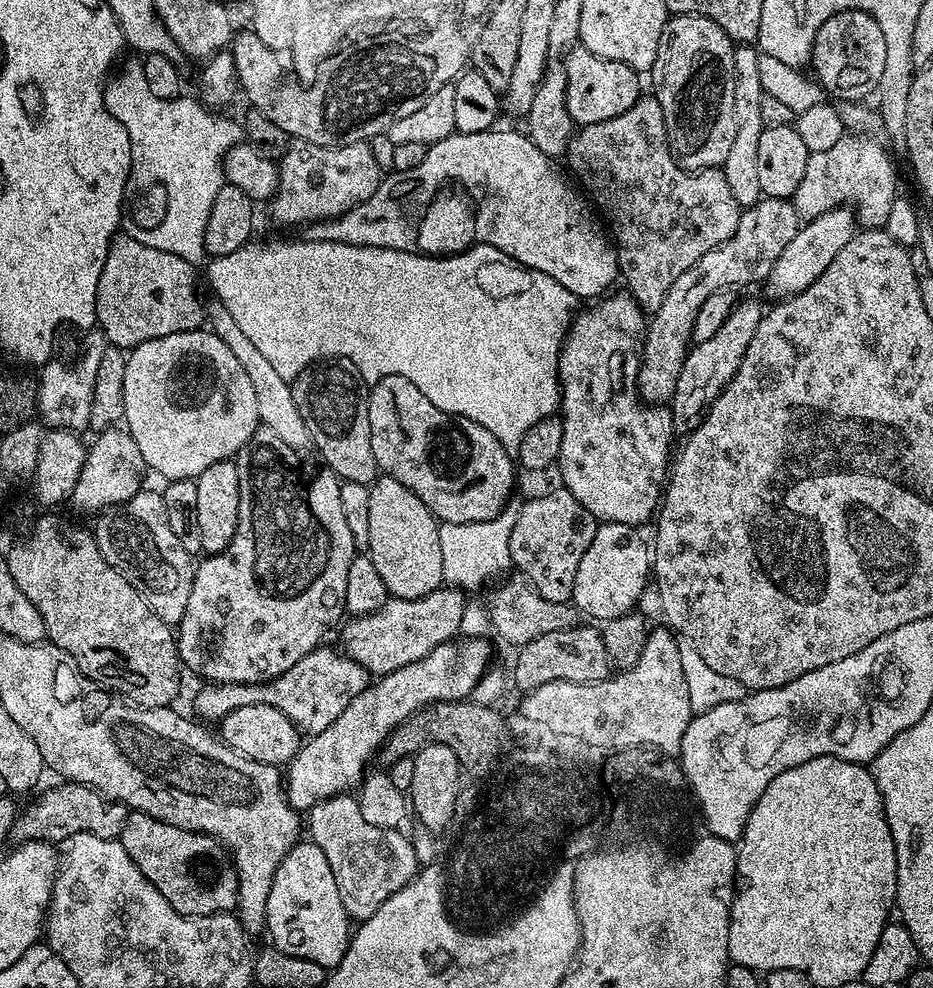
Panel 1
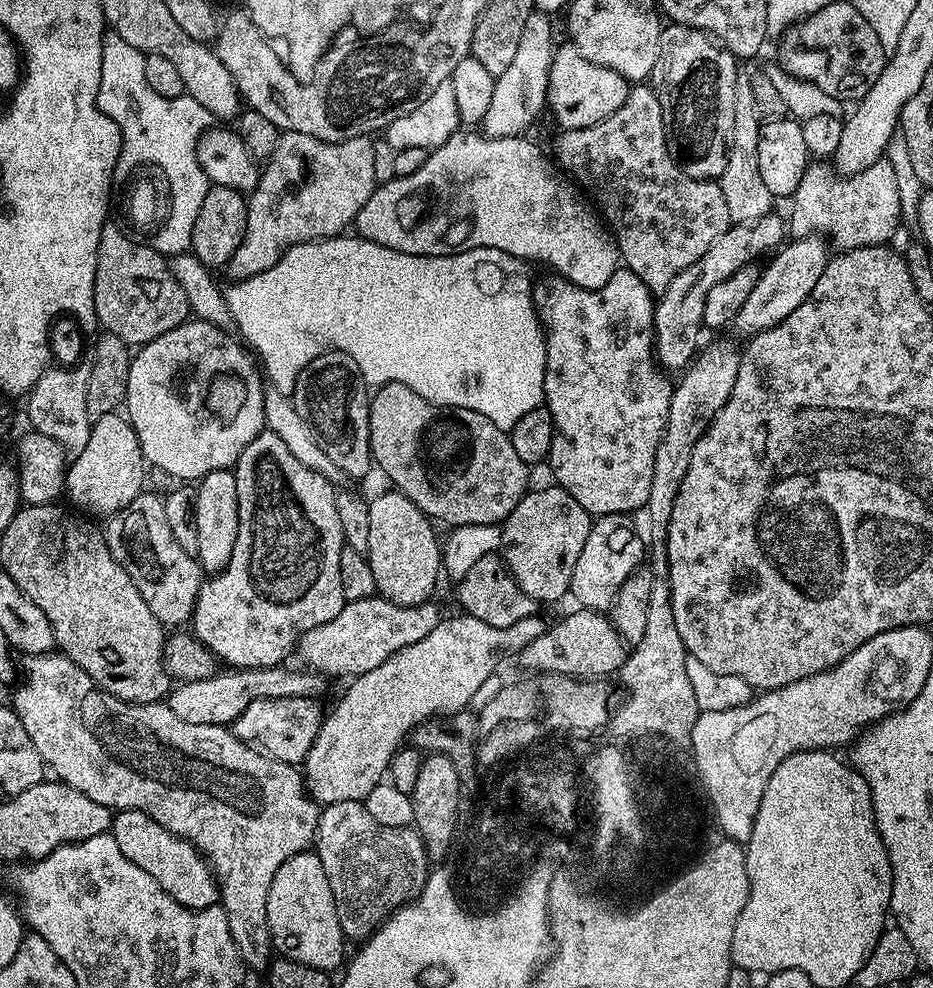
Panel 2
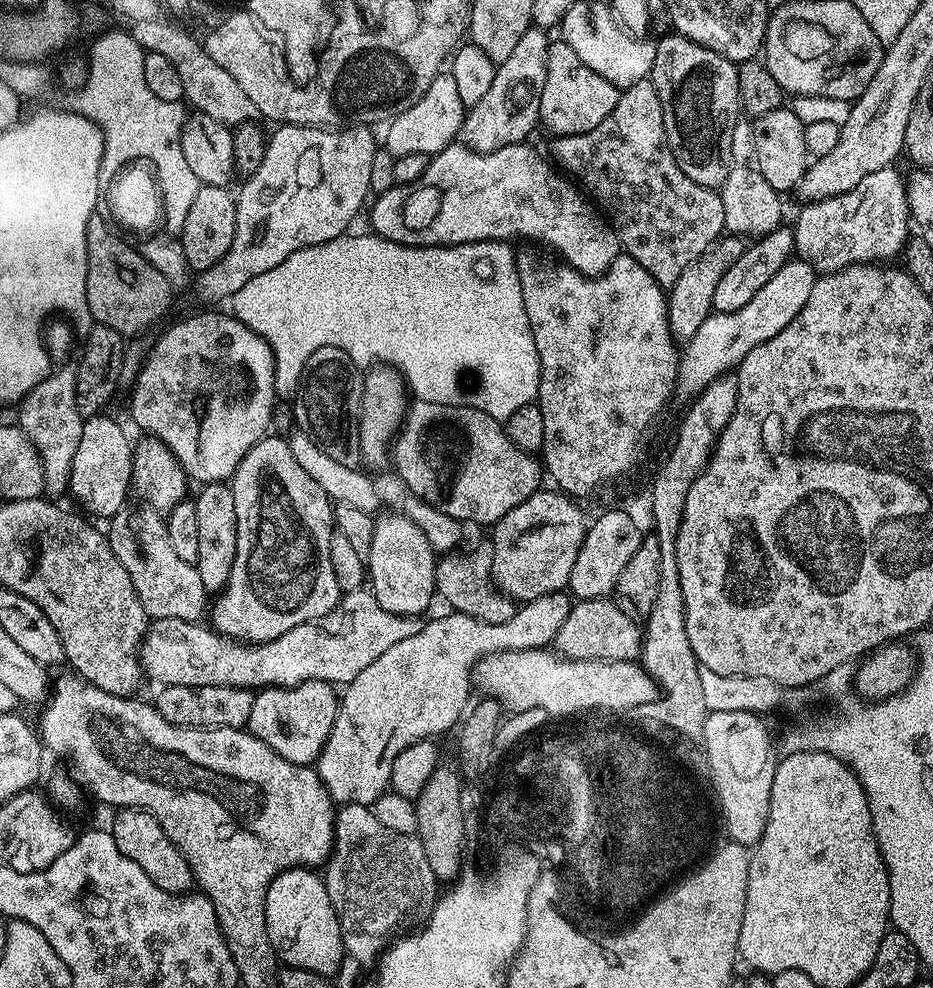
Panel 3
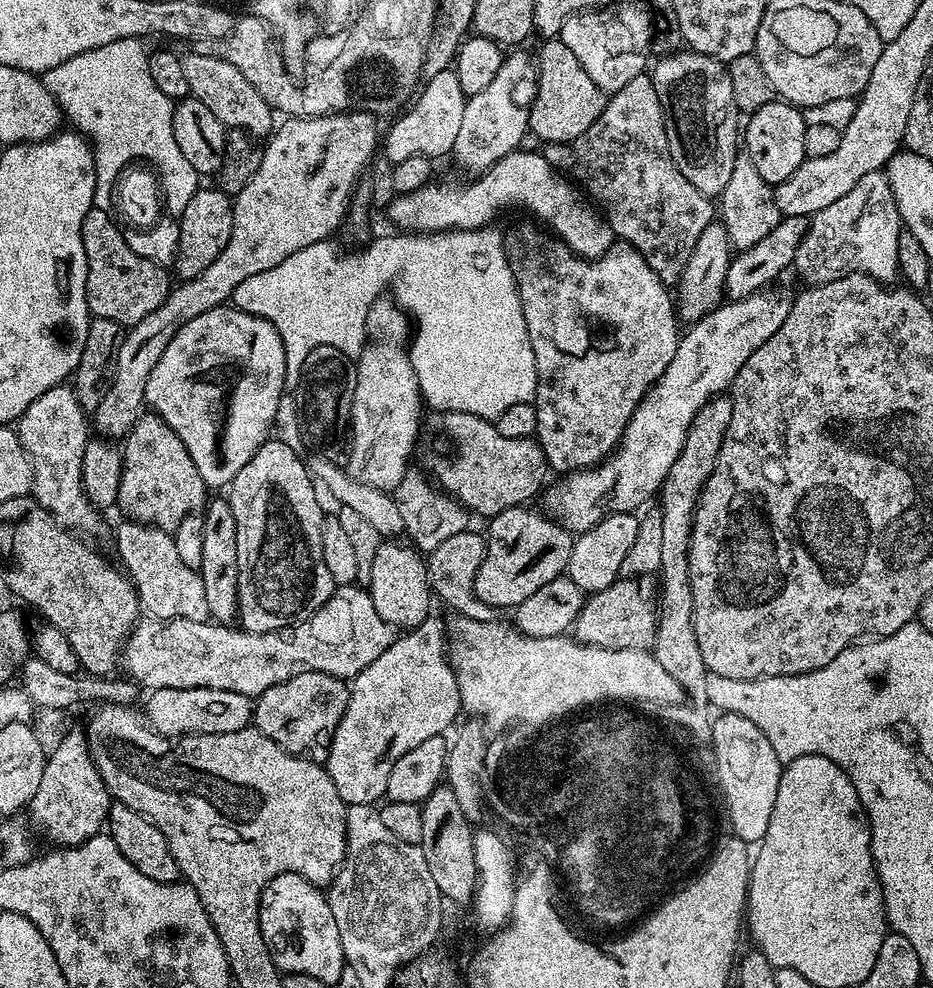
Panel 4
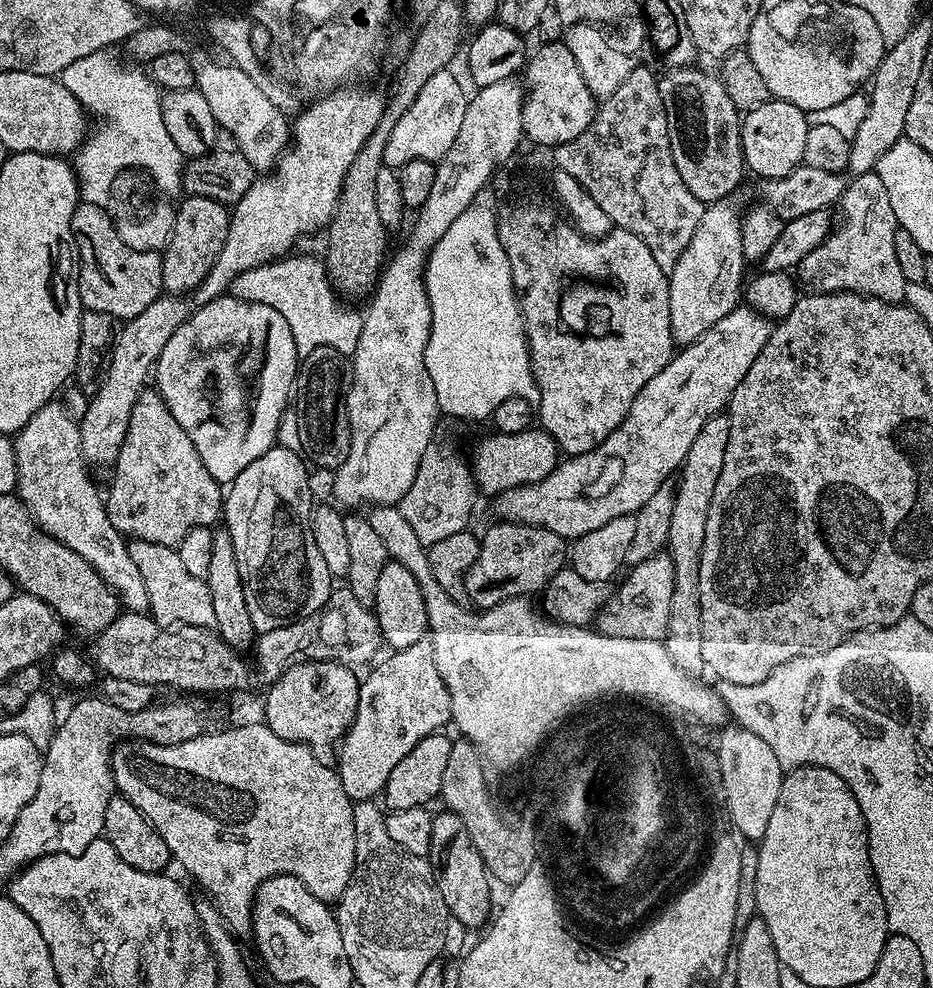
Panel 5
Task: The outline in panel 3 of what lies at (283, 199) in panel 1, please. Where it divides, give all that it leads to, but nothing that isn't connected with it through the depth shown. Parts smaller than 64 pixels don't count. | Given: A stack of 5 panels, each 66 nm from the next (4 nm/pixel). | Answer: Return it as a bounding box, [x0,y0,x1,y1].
[194,123,378,301]

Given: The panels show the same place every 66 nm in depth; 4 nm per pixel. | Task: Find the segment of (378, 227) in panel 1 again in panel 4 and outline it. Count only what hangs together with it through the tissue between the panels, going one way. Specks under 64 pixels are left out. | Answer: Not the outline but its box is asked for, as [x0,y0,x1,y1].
[386,150,614,260]

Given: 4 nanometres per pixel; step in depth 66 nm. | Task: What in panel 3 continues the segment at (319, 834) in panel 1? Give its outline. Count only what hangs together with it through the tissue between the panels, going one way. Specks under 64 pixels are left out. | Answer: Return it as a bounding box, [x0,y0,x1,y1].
[322,804,438,966]

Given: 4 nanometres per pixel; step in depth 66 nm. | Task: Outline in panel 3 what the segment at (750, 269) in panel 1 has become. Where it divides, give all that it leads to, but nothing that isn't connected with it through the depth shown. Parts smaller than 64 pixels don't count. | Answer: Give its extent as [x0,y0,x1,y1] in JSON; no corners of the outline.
[667,234,745,345]

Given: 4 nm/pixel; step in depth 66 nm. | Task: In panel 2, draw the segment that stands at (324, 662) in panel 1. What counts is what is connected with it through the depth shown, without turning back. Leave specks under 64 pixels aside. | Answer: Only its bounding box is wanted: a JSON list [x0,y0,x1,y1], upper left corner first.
[166,666,325,726]

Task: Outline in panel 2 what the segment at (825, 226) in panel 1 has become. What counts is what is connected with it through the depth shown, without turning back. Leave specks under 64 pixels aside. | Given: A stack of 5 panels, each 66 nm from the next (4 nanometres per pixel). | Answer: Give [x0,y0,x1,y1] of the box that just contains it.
[734,235,830,338]

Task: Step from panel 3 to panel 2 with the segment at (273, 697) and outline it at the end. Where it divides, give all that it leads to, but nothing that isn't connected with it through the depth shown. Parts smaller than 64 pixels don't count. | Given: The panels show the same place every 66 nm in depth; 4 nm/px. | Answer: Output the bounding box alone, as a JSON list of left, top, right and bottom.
[230,696,322,766]

